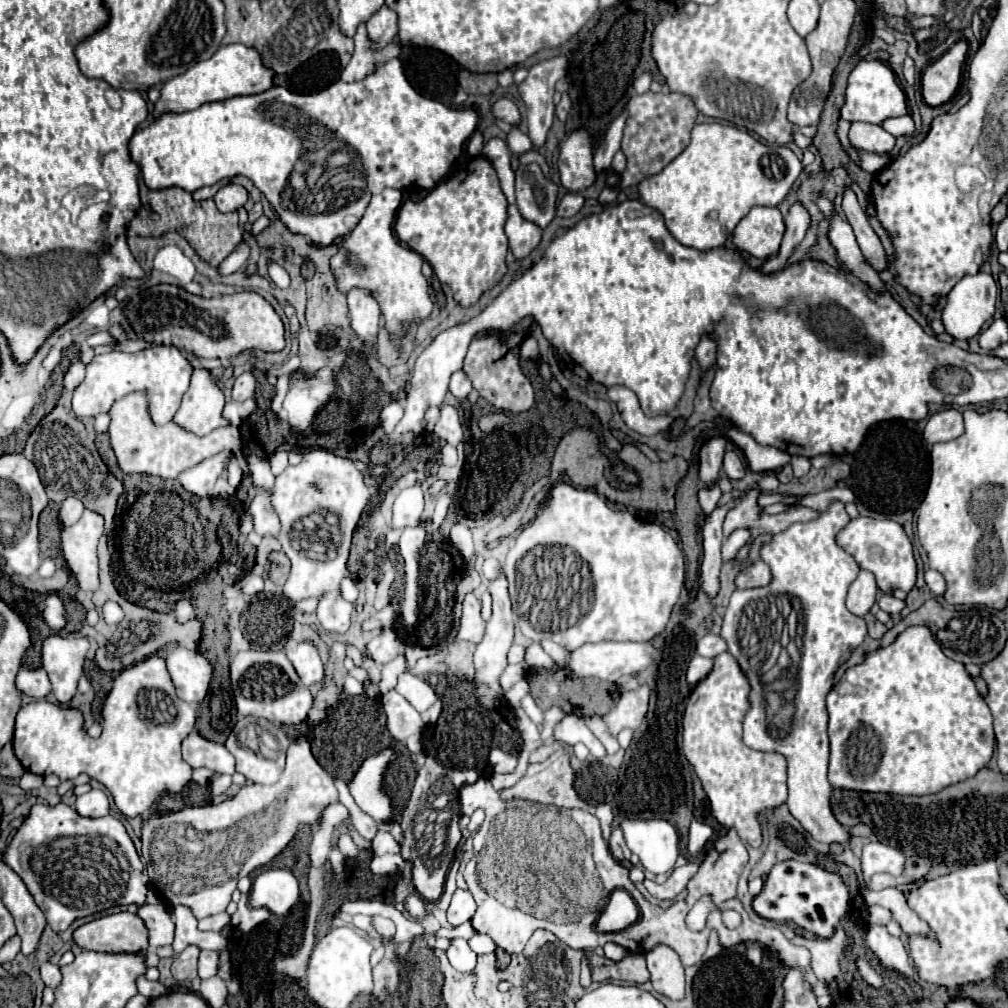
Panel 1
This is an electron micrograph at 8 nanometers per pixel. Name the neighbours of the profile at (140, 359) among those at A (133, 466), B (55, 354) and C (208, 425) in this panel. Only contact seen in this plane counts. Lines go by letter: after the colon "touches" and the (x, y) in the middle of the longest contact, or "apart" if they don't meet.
A: touches (148, 406)
B: apart
C: touches (183, 394)

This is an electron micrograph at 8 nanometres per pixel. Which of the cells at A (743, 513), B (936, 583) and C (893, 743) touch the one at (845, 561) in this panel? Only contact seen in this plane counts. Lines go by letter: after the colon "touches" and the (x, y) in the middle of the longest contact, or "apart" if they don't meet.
A: touches (797, 522)
B: apart
C: touches (828, 738)

